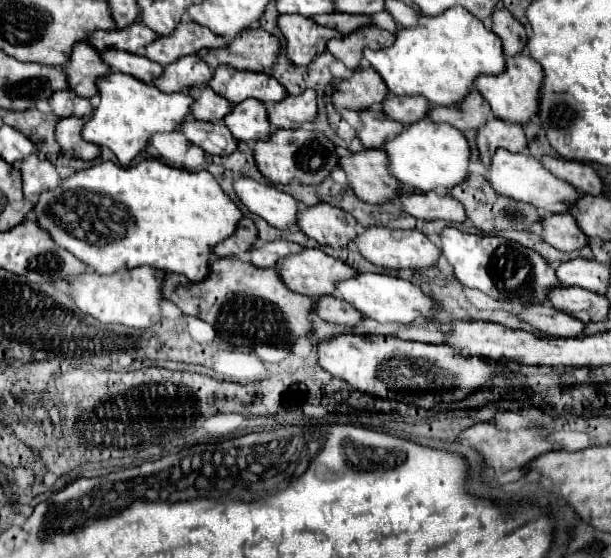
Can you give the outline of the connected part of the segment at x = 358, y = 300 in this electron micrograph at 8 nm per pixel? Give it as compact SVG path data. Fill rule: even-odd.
M357 273L351 279L337 281L335 297L353 305L363 317L371 317L379 323L413 323L415 319L427 317L431 311L437 309L435 301L425 295L417 285L383 273Z

